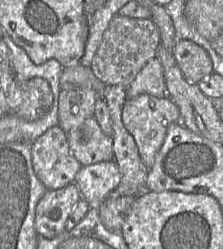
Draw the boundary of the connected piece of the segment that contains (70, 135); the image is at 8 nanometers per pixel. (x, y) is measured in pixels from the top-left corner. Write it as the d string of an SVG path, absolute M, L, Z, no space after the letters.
M95 116L86 119L75 130L66 133L66 138L72 154L82 166L114 160L113 137L109 137L103 132Z

